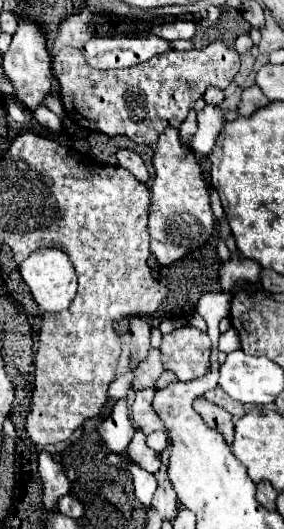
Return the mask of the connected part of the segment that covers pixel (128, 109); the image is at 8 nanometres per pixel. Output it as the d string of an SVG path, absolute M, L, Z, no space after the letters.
M214 41L202 51L172 49L128 69L94 69L74 47L60 49L52 59L64 111L76 125L110 137L126 135L140 145L154 145L168 123L178 127L208 87L228 87L238 69L240 55L222 41Z

